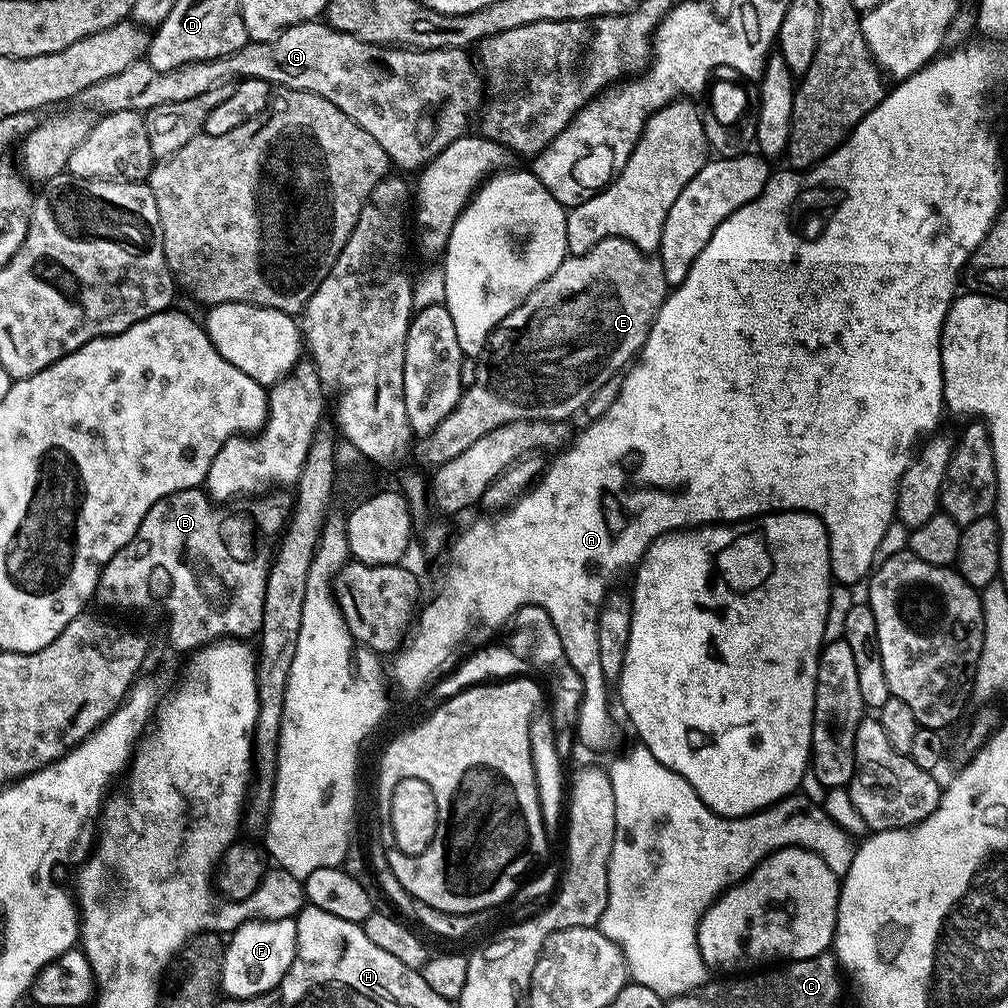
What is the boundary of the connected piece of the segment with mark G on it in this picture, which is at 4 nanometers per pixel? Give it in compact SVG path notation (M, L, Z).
M314 19L284 28L272 40L253 40L243 44L241 48L234 50L234 54L229 56L203 60L202 62L190 62L186 66L178 66L174 70L166 70L165 72L154 70L154 66L150 66L147 59L135 60L133 64L126 66L126 70L122 70L122 74L114 74L114 78L102 78L102 82L94 82L94 86L82 90L78 100L79 103L84 103L81 105L85 109L91 110L96 114L107 114L117 112L118 110L130 110L131 112L143 114L149 112L154 106L166 106L166 102L186 102L186 98L194 98L197 94L206 94L206 90L214 90L223 84L231 85L233 82L242 80L267 80L269 84L277 89L302 90L310 94L318 94L318 98L326 98L326 102L334 102L334 106L338 106L338 110L342 110L342 114L346 114L354 122L358 122L358 126L362 126L366 130L366 134L370 134L370 138L374 138L374 142L378 142L378 146L382 146L382 150L388 155L389 161L395 167L397 164L400 168L416 168L415 170L420 170L424 168L429 160L433 160L439 152L446 150L446 146L450 146L450 142L454 142L459 136L465 135L469 131L468 115L472 111L475 113L485 99L486 88L482 83L481 73L478 71L473 57L471 55L468 57L468 55L469 53L462 48L402 48L399 46L385 46L383 44L368 44L365 40L354 38L354 34L339 32L334 30L327 22Z

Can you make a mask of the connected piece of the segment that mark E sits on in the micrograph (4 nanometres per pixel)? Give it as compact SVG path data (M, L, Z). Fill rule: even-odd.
M617 236L598 242L581 256L569 255L546 282L539 284L513 312L506 314L489 334L483 350L475 357L475 382L465 387L458 406L415 445L417 458L424 464L439 466L450 462L450 458L458 458L462 450L478 442L482 434L498 430L498 426L519 420L567 421L567 416L579 413L594 392L604 382L610 382L639 353L669 291L659 259Z

